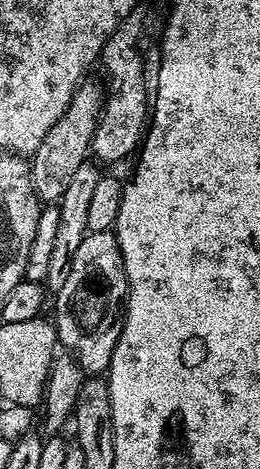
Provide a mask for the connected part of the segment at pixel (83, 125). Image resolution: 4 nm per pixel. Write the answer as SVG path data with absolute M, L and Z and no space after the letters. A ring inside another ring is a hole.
M84 81L80 83L69 101L65 113L57 121L57 125L53 125L53 129L49 129L49 133L45 133L45 141L41 141L35 154L30 156L31 186L41 204L58 204L65 189L69 189L70 181L77 174L77 169L81 169L81 165L88 162L93 133L99 124L100 115L103 114L104 102L105 87L102 82Z

